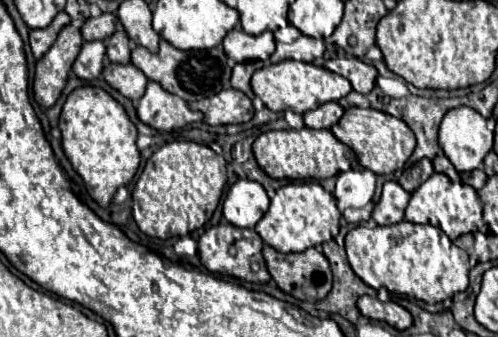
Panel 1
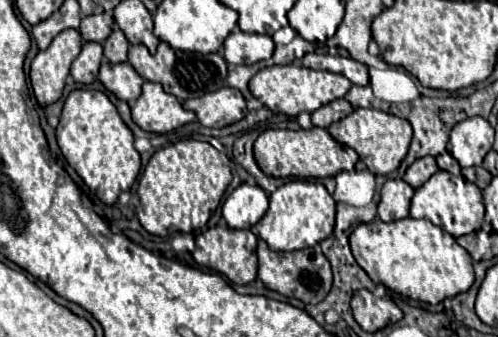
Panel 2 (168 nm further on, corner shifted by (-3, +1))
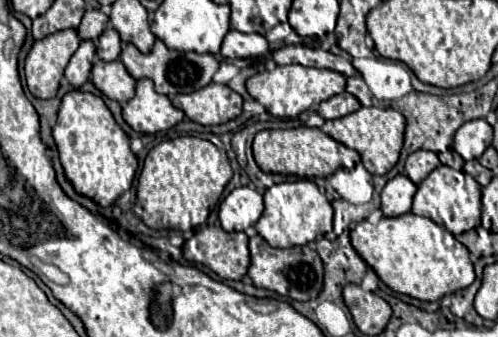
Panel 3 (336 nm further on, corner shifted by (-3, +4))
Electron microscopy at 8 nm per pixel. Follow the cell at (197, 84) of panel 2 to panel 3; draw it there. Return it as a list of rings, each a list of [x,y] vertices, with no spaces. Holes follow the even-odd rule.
[[[155,41],[155,47],[151,53],[141,53],[135,45],[125,45],[121,51],[121,61],[125,63],[125,69],[135,77],[135,79],[151,79],[155,83],[155,91],[167,95],[167,97],[175,97],[179,93],[193,93],[199,91],[203,87],[207,87],[213,81],[215,71],[219,69],[219,61],[211,55],[211,53],[181,53],[181,51],[173,51],[169,49],[163,41]]]

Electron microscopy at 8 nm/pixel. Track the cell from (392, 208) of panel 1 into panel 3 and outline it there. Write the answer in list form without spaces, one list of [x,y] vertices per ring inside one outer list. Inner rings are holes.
[[[397,175],[381,191],[381,211],[385,217],[399,217],[411,211],[411,201],[417,187],[405,175]]]

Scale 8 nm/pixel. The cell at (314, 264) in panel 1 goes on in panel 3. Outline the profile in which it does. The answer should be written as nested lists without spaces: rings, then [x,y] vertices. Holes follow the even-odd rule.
[[[255,235],[249,239],[249,251],[251,251],[251,267],[249,277],[253,279],[255,287],[263,287],[269,291],[275,291],[279,295],[289,295],[297,301],[309,301],[317,299],[317,295],[323,289],[323,261],[315,249],[309,245],[301,247],[289,247],[289,249],[275,249],[265,243],[261,235]]]

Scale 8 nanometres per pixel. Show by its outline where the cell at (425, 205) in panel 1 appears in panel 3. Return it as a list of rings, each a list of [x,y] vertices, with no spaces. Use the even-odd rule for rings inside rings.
[[[437,167],[431,171],[417,187],[417,193],[413,197],[413,213],[423,215],[437,225],[445,227],[453,235],[461,235],[469,229],[479,227],[481,223],[481,196],[482,187],[475,179],[463,171],[451,169],[451,167]]]

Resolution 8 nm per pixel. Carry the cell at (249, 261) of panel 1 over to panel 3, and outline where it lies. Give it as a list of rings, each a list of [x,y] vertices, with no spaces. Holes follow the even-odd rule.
[[[205,225],[199,227],[189,241],[183,245],[183,255],[191,263],[199,263],[215,271],[221,279],[243,279],[249,271],[251,265],[251,255],[249,255],[249,237],[245,233],[227,233],[221,227],[215,225]]]

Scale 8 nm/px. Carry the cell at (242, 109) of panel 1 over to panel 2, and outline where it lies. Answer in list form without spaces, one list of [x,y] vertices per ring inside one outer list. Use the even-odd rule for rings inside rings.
[[[219,88],[211,94],[203,94],[193,100],[185,100],[183,108],[193,110],[201,126],[223,128],[233,122],[239,122],[247,114],[245,98],[235,88]]]

